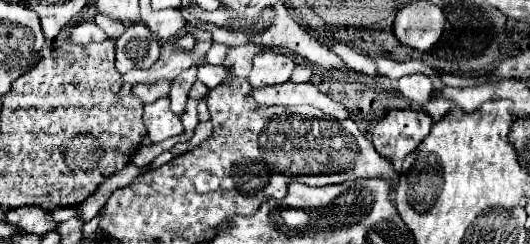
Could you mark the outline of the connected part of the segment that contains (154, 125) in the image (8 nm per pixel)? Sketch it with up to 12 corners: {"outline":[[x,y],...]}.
{"outline":[[169,97],[145,105],[143,123],[153,143],[183,133]]}

